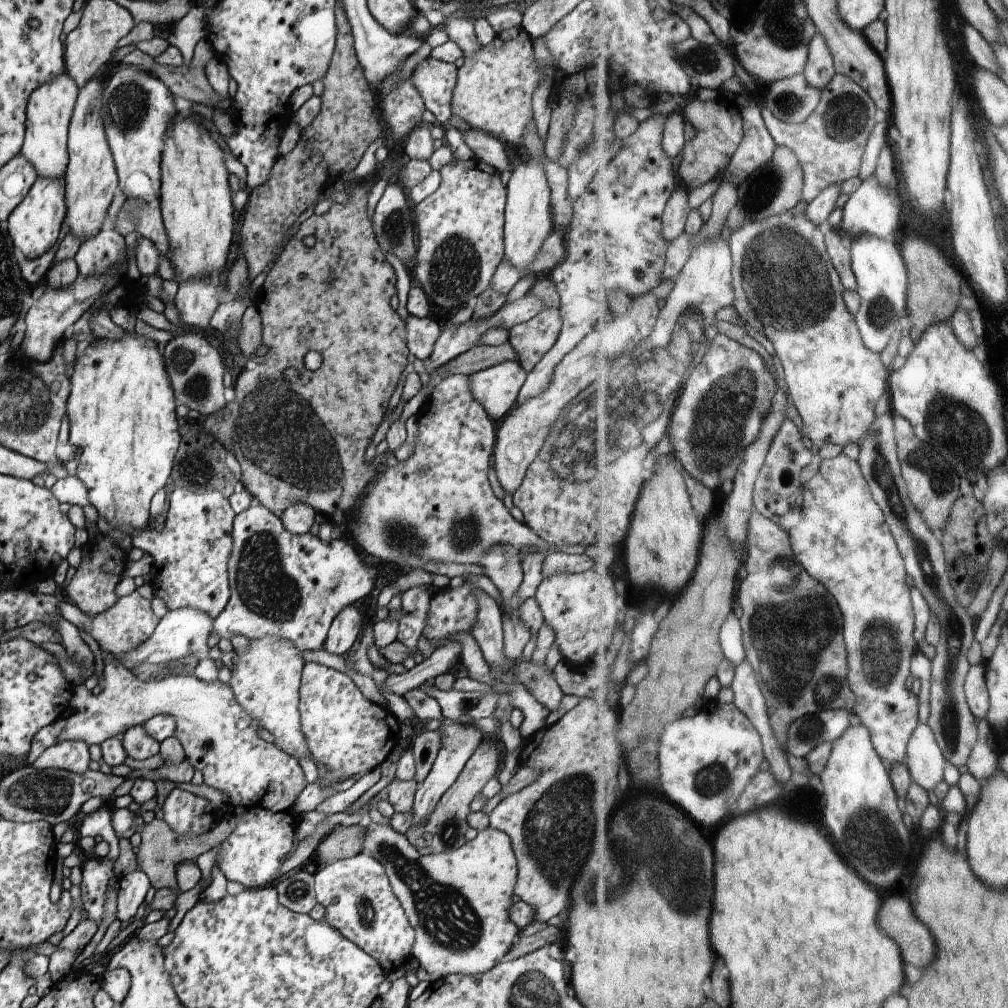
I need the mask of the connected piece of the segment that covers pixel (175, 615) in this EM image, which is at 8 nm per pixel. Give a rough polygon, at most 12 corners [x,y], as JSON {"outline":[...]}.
{"outline":[[169,610],[145,643],[120,652],[127,669],[185,657],[208,659],[214,619]]}

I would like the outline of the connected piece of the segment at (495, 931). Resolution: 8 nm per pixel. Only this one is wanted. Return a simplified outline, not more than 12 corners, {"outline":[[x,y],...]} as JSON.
{"outline":[[364,824],[431,982],[483,973],[520,931],[517,858],[488,827],[420,855]]}

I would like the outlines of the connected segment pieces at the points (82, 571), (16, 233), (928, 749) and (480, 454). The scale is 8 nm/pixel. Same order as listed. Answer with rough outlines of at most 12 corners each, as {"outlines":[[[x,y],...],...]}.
{"outlines":[[[101,532],[83,548],[66,598],[89,617],[112,608],[130,559]],[[38,176],[6,220],[19,257],[58,242],[63,179]],[[929,723],[914,732],[907,758],[928,790],[945,780],[949,758]],[[469,377],[417,413],[412,456],[350,521],[400,570],[552,549],[492,490],[494,424]]]}

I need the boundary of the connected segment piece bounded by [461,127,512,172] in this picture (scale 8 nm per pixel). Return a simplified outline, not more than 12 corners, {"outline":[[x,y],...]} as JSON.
{"outline":[[469,128],[466,146],[484,166],[499,172],[512,166],[503,143],[486,131]]}

